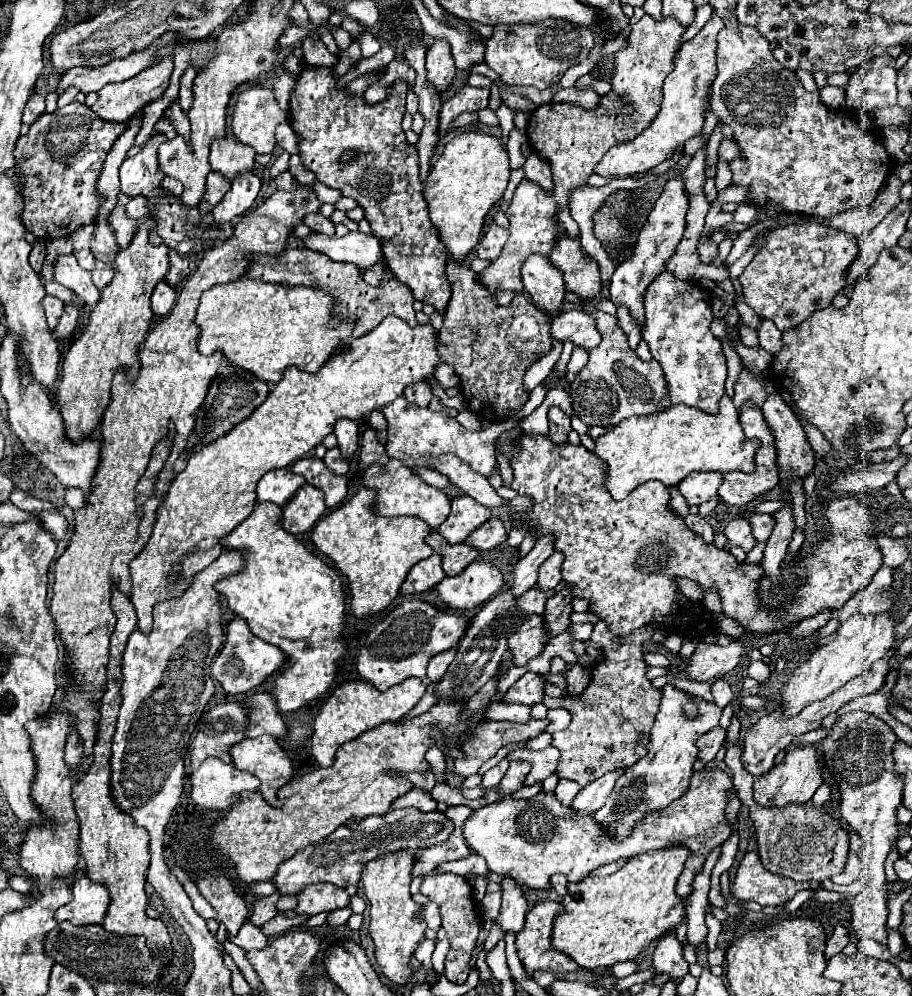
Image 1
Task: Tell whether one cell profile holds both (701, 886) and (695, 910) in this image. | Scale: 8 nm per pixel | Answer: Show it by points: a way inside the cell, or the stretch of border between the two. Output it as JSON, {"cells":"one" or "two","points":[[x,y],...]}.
{"cells":"one","points":[[698,898]]}

